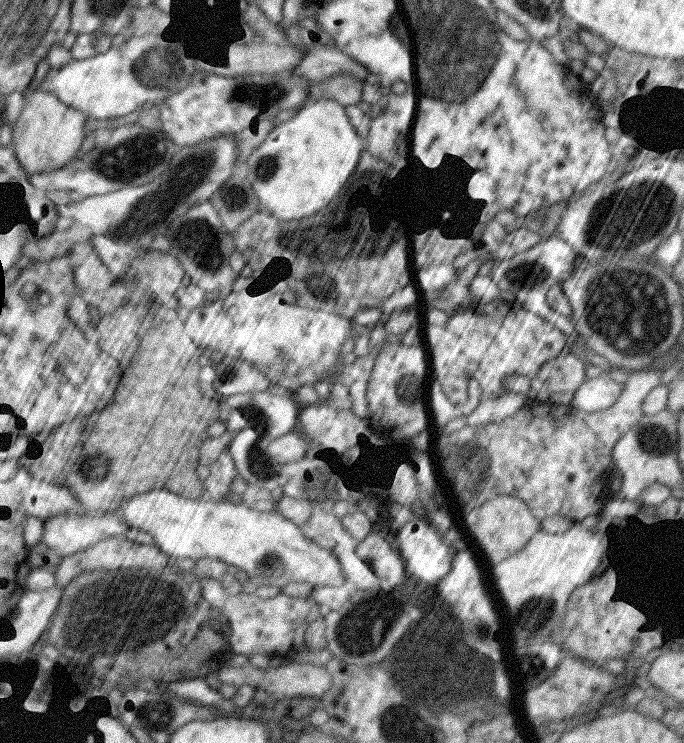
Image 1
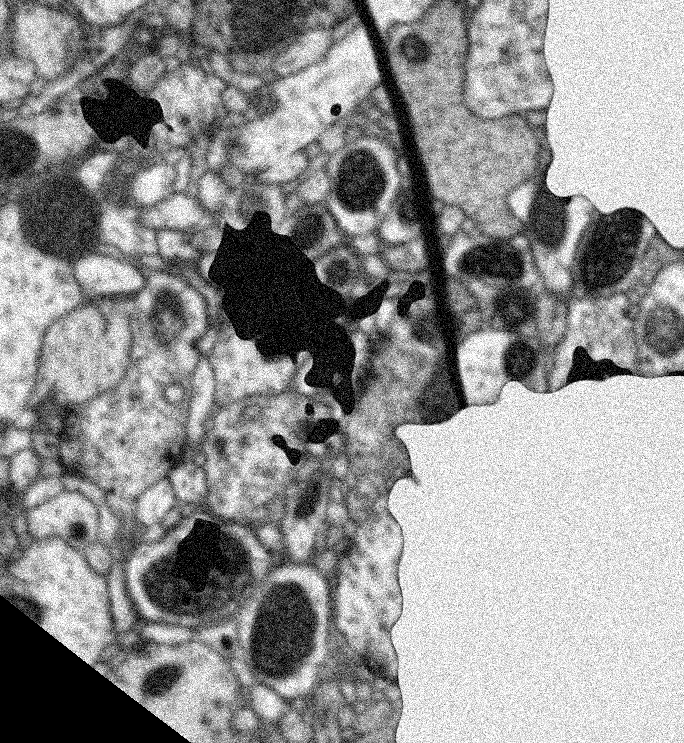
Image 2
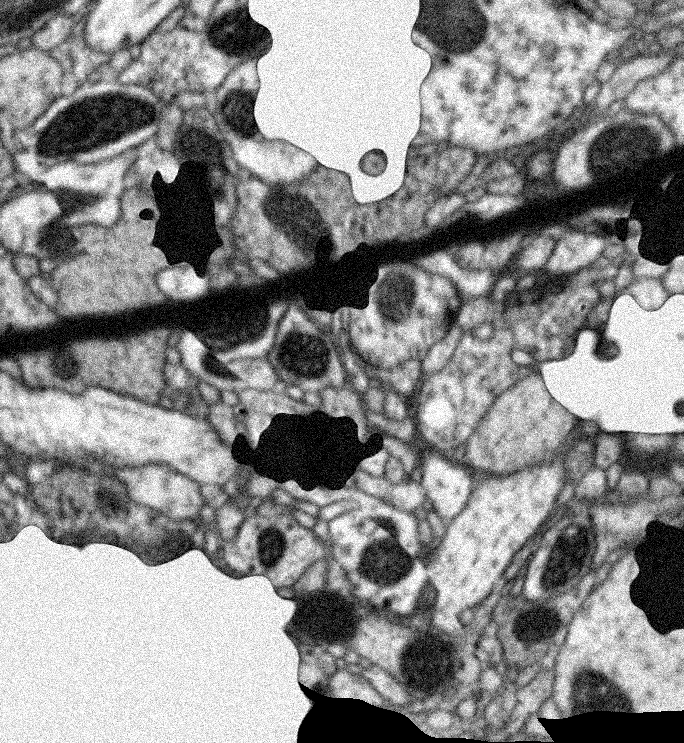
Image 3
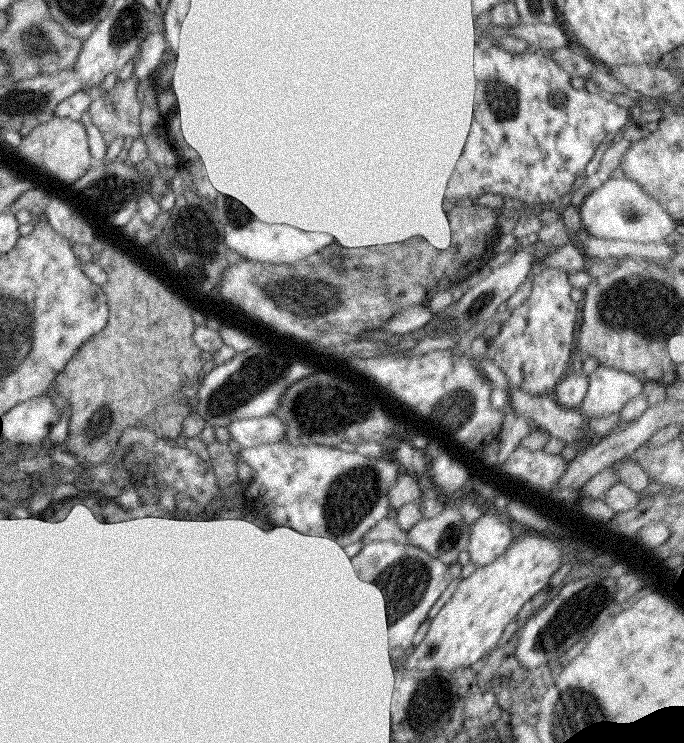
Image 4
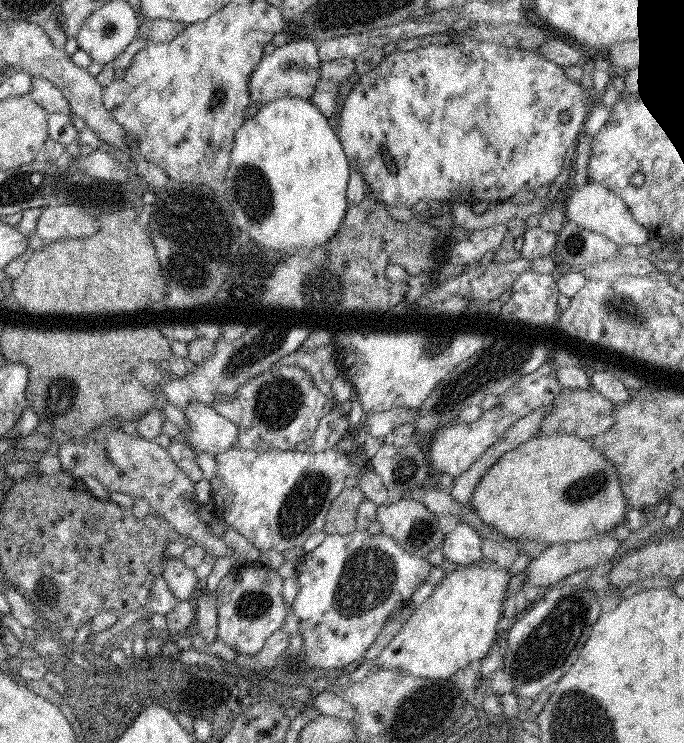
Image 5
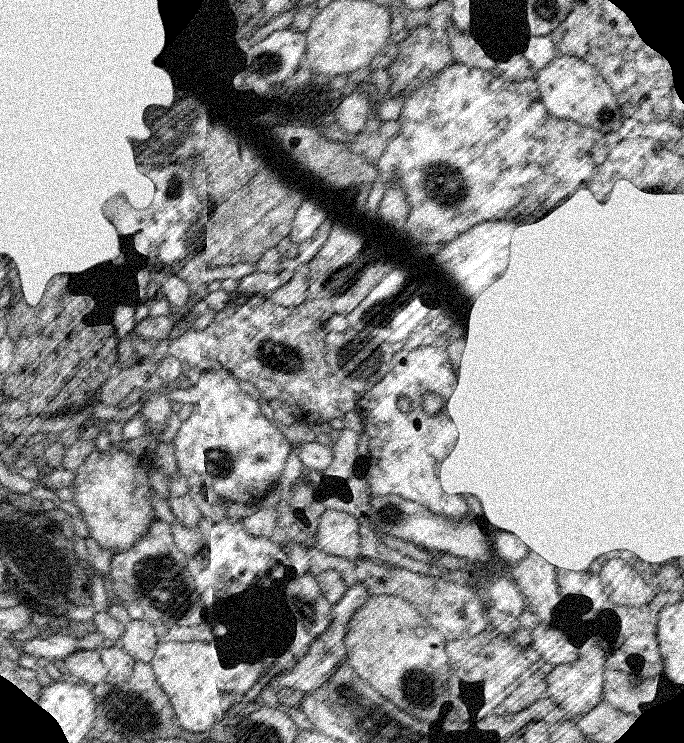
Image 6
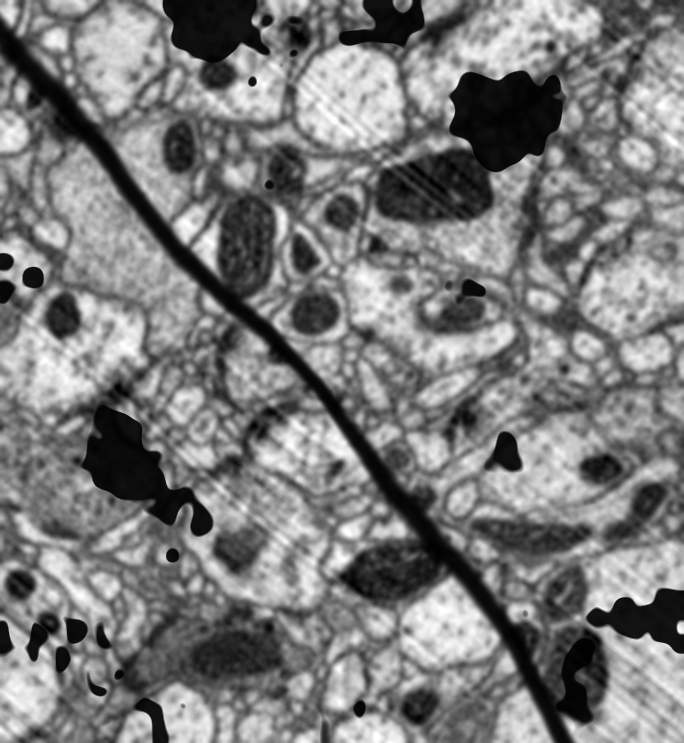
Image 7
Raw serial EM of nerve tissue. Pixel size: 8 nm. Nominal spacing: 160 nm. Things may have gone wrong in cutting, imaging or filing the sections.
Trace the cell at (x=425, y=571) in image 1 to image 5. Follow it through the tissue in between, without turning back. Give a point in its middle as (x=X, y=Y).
(x=463, y=546)

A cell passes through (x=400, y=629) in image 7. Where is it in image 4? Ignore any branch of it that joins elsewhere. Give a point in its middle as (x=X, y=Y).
(x=472, y=622)

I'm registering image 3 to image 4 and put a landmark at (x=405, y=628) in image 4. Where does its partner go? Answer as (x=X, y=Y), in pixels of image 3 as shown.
(x=409, y=590)

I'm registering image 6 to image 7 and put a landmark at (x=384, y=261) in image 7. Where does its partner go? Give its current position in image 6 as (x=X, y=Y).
(x=449, y=373)

